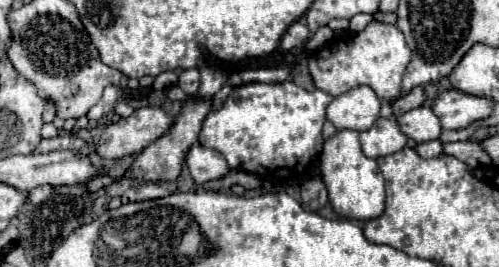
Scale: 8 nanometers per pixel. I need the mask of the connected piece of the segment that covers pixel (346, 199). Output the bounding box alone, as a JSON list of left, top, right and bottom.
[320,131,384,221]

